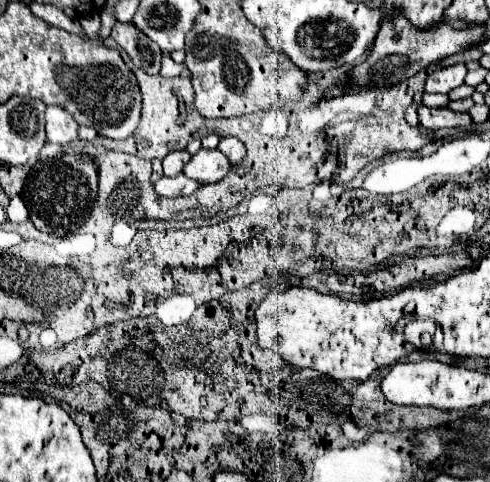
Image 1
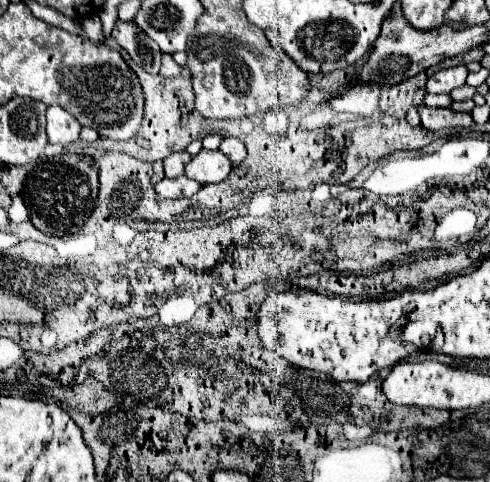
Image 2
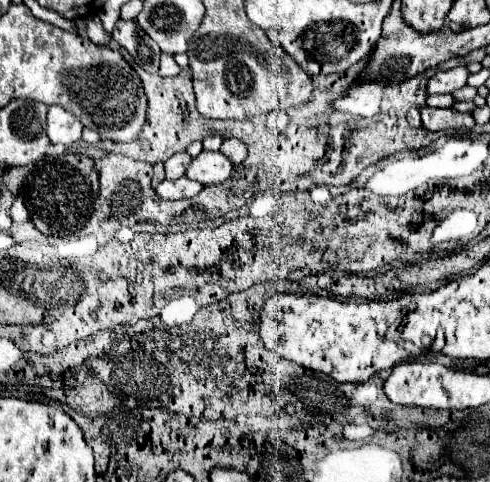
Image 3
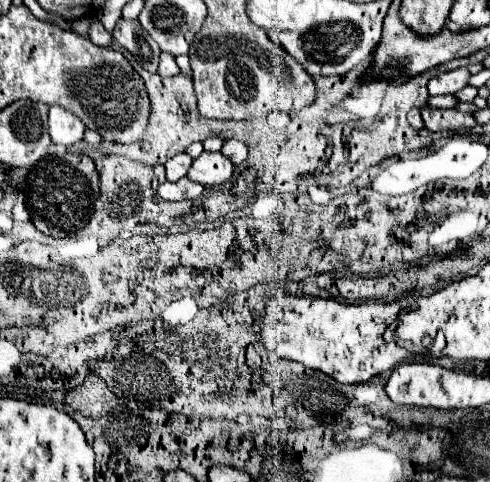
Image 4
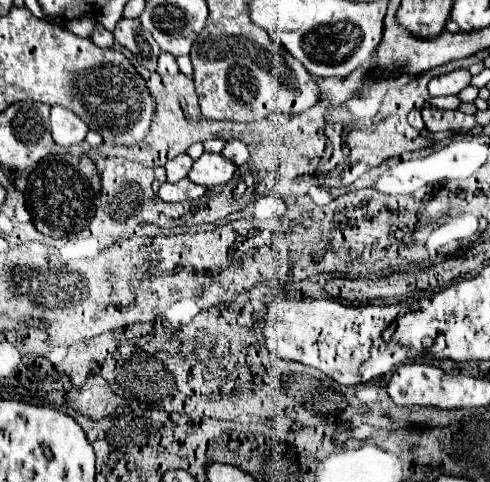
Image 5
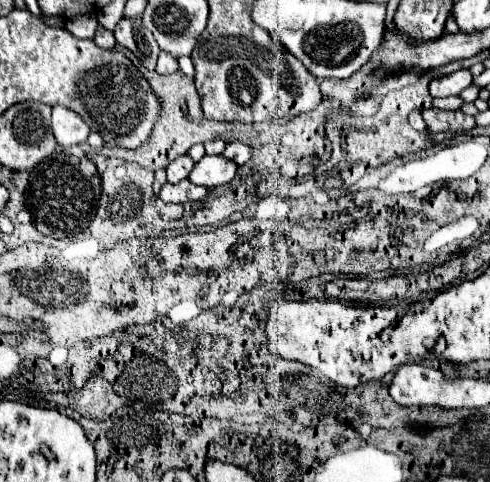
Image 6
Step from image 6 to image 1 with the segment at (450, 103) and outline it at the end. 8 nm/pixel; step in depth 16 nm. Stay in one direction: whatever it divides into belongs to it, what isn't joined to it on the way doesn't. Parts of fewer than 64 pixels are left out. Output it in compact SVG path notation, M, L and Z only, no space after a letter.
M424 94L422 102L424 106L430 106L430 108L446 108L450 104L450 98L442 94Z

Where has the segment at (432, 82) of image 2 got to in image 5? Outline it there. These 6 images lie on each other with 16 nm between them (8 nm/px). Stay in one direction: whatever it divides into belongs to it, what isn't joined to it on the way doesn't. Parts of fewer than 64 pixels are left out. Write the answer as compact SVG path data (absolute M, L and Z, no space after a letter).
M456 70L438 78L432 78L428 84L430 96L456 96L460 90L470 86L472 74L468 70Z

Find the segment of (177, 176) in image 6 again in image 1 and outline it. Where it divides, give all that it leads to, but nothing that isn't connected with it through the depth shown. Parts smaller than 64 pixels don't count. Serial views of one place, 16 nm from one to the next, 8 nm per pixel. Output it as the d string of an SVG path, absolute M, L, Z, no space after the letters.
M186 150L168 154L168 156L162 160L162 164L164 164L164 174L166 174L166 176L178 176L178 174L182 174L182 172L184 172L184 166L188 164L190 158L192 158L192 156L190 156Z

